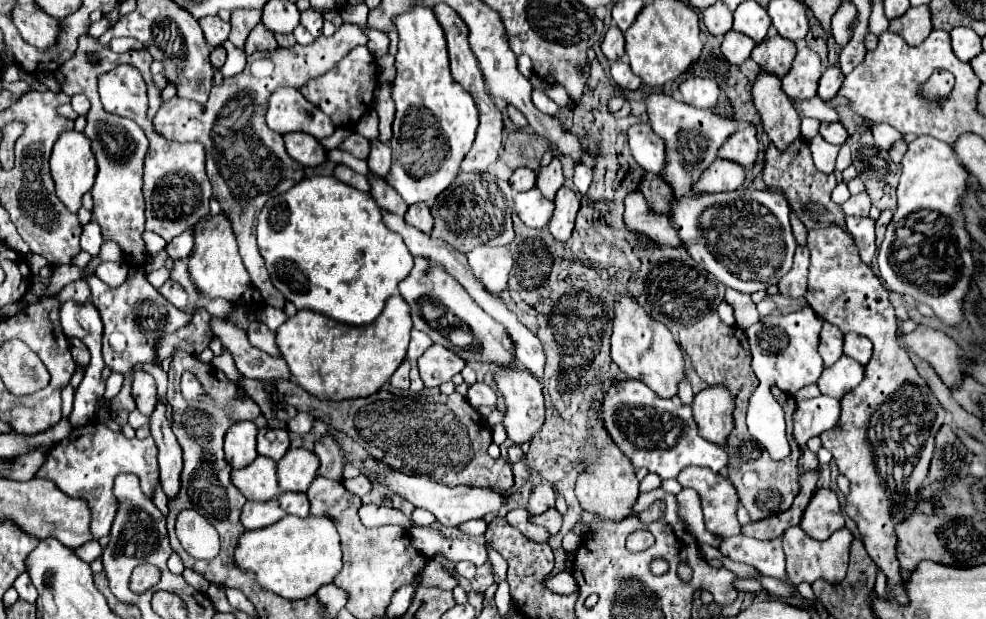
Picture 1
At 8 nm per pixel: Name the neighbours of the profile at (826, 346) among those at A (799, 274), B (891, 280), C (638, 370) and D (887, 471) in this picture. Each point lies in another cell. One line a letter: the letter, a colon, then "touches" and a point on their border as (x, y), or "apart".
A: apart
B: apart
C: apart
D: touches (834, 325)

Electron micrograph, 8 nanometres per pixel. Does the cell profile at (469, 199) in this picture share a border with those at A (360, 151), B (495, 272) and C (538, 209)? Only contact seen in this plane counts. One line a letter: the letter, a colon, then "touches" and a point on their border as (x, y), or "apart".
A: apart
B: touches (488, 245)
C: touches (513, 201)

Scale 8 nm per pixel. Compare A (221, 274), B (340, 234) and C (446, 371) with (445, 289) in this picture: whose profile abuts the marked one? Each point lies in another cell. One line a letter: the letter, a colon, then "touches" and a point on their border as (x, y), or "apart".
A: apart
B: touches (407, 275)
C: touches (451, 350)

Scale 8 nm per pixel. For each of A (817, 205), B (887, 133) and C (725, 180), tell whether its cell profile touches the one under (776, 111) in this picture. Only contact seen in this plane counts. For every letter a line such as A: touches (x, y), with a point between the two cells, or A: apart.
A: touches (787, 145)
B: apart
C: apart

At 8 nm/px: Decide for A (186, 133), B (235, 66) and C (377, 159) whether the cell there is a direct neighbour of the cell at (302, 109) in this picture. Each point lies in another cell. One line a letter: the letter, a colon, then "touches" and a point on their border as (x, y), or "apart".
A: touches (267, 105)
B: apart
C: apart

